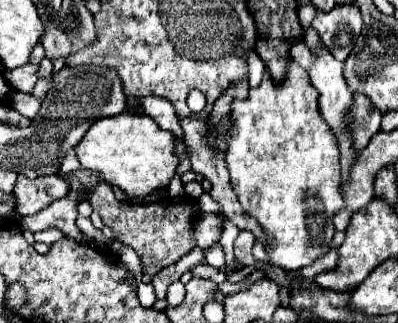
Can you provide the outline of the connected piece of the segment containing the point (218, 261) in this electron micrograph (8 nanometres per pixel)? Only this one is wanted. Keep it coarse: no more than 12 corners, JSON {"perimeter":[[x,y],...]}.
{"perimeter":[[220,244],[206,250],[206,264],[224,266],[224,252]]}

